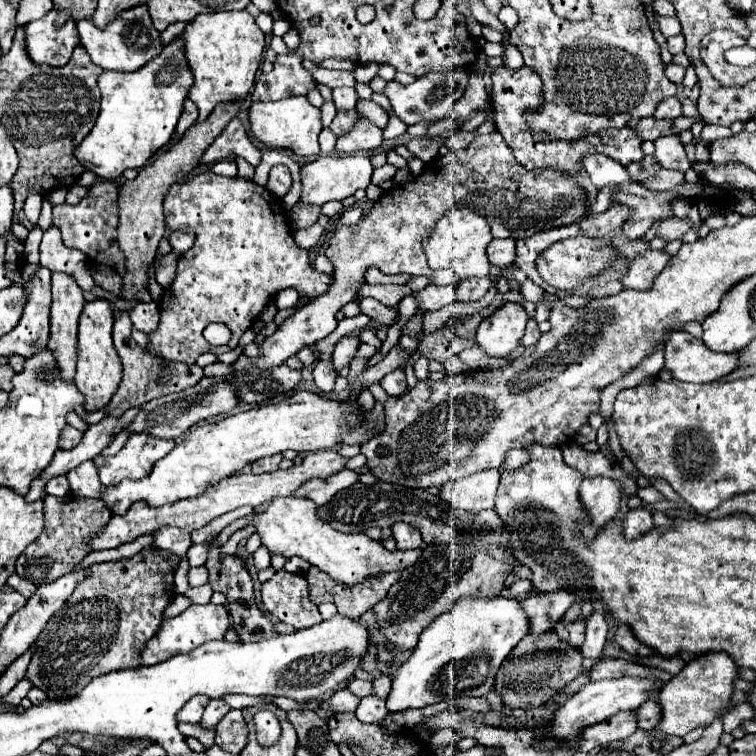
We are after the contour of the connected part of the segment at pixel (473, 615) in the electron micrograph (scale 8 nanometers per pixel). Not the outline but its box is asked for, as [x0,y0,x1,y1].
[387,592,529,712]

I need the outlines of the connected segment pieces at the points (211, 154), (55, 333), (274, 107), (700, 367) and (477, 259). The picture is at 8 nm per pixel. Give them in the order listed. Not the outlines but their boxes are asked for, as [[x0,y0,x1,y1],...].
[[203,118,261,166],[49,272,85,380],[249,96,321,156],[665,332,739,384],[423,208,491,280]]

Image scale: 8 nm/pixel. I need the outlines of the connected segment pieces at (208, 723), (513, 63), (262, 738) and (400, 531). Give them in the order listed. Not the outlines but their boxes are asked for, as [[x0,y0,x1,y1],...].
[[201,700,229,730],[503,42,523,70],[254,710,281,746],[391,522,423,550]]

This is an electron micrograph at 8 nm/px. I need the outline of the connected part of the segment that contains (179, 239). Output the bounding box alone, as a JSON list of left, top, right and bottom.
[169,232,195,254]

